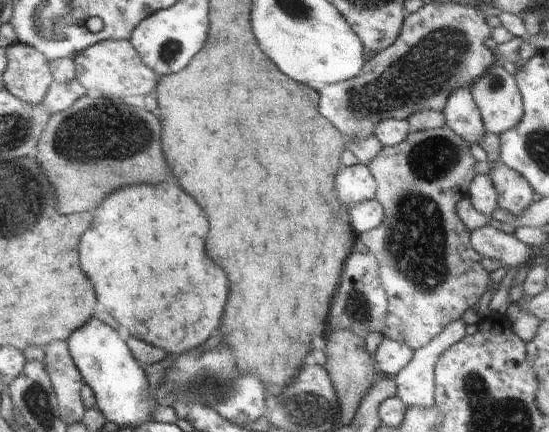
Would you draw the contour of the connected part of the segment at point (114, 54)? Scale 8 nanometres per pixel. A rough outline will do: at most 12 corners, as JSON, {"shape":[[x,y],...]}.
{"shape":[[130,41],[73,57],[86,96],[135,101],[153,89]]}

